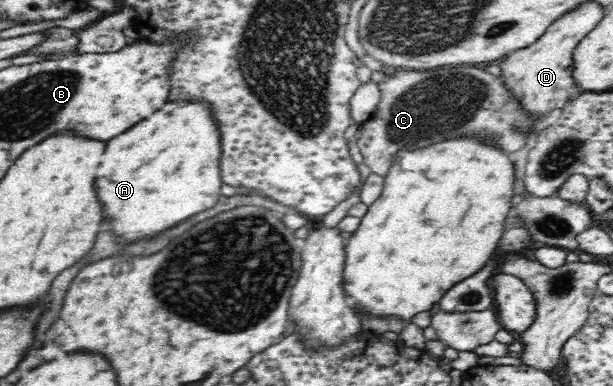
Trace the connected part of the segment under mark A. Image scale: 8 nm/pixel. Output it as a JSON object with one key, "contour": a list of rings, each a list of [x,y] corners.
{"contour":[[[202,98],[168,100],[160,111],[150,115],[150,119],[142,119],[142,123],[136,123],[130,127],[130,131],[110,139],[106,153],[108,163],[102,165],[104,177],[100,177],[96,185],[106,213],[110,213],[110,217],[116,221],[112,229],[128,241],[152,237],[174,227],[180,223],[180,219],[210,209],[217,202],[223,184],[220,169],[221,139],[222,130],[218,118],[214,116],[212,102]]]}

